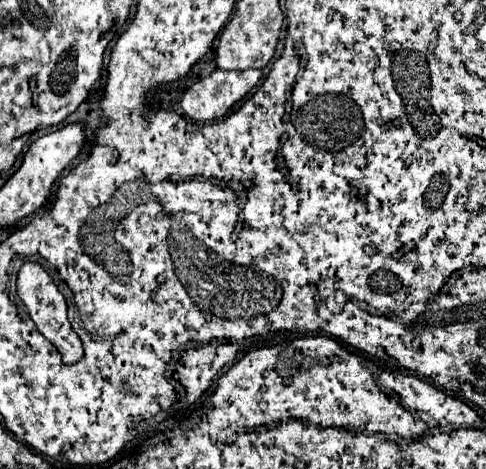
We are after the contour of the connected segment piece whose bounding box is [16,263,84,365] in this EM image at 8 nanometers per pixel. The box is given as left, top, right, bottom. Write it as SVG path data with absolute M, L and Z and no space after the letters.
M24 263L18 271L16 289L18 289L18 297L26 305L28 313L30 313L30 319L36 323L38 331L62 353L63 363L66 363L66 365L76 363L84 355L84 349L82 349L82 343L80 343L78 335L70 327L70 321L68 321L68 315L66 315L66 299L58 291L58 287L54 285L52 277L44 271L44 267L38 265L38 263Z

